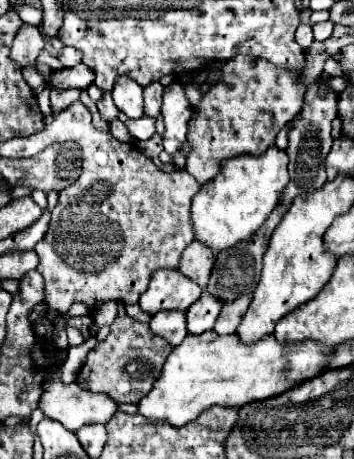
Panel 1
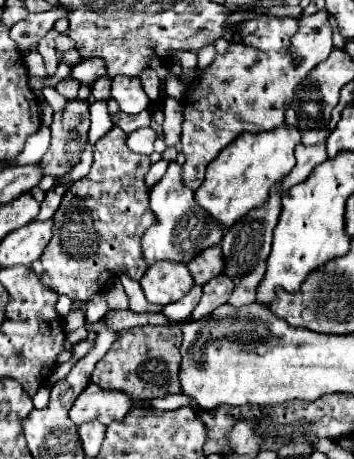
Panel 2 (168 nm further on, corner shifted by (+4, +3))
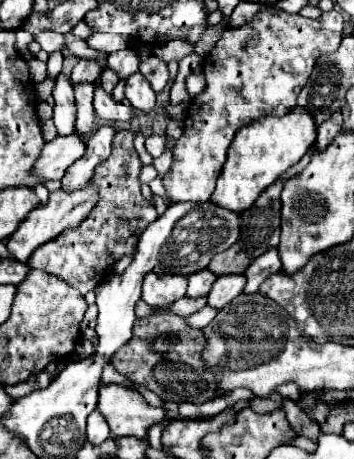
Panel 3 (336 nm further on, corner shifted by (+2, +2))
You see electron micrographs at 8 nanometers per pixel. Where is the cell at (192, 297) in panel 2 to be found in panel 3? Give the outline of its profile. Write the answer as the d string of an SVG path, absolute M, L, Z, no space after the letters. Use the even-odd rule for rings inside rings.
M200 270L198 274L192 274L190 278L188 278L188 298L200 298L200 296L208 296L208 292L210 292L210 288L212 288L212 284L214 284L214 280L216 280L218 276L212 272L212 270Z

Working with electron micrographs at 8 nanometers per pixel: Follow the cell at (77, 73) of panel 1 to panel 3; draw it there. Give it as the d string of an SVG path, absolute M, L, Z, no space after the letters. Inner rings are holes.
M124 48L124 50L118 50L118 52L108 54L108 68L112 68L124 80L130 74L138 72L138 66L140 66L140 56L132 48Z

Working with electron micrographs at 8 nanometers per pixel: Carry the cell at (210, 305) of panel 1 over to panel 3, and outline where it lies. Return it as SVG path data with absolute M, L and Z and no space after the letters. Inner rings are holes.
M232 274L232 276L218 276L214 282L214 288L208 294L208 306L214 308L224 308L228 302L232 302L238 294L242 294L246 284L244 274Z

